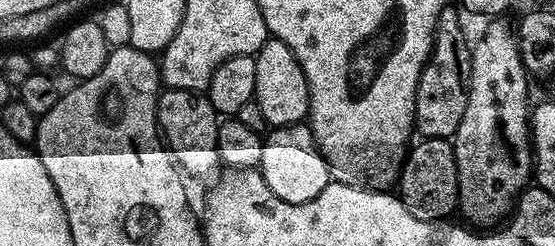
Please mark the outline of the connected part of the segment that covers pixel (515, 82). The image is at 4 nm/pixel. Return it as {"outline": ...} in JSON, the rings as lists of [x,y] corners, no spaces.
{"outline":[[[504,18],[493,19],[489,24],[492,25],[481,34],[480,41],[472,44],[466,114],[462,114],[462,122],[458,125],[454,137],[458,166],[458,194],[460,195],[458,212],[459,215],[464,215],[469,220],[465,221],[472,226],[496,223],[499,225],[509,215],[510,202],[515,201],[520,193],[529,187],[534,176],[530,143],[530,103],[528,104],[530,73],[524,67],[520,42],[513,25],[511,28]]]}

